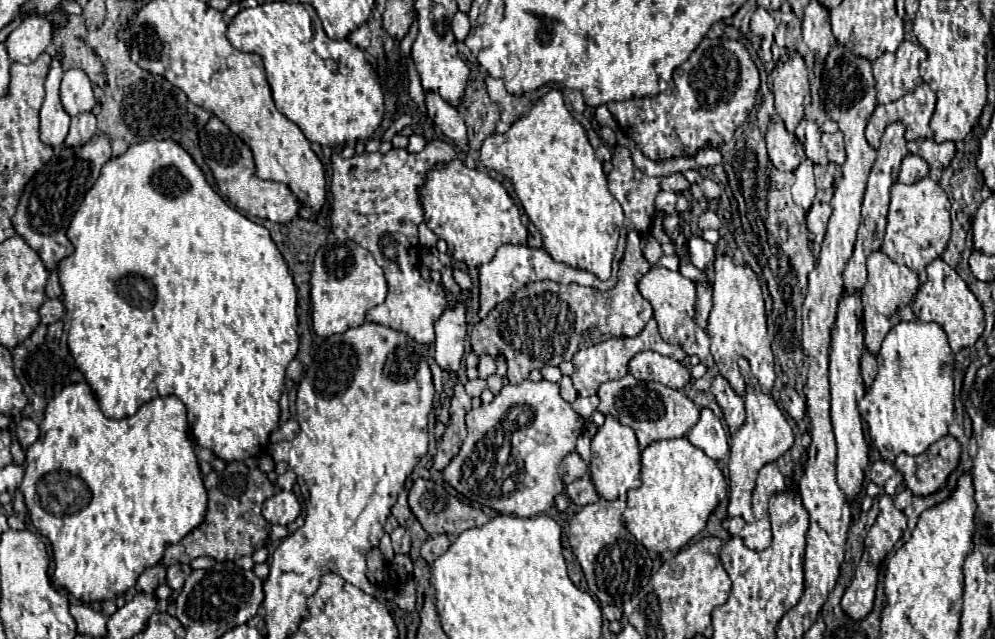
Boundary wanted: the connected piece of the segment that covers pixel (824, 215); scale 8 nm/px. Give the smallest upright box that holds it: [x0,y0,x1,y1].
[806,201,832,243]

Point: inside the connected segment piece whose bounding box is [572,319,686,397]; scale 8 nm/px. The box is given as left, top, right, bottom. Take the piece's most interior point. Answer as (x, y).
(609, 360)

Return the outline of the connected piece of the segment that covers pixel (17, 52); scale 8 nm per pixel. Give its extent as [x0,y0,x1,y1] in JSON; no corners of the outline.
[6,19,52,63]

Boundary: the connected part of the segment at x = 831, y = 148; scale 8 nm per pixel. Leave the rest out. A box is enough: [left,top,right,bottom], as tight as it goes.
[822,131,846,165]

